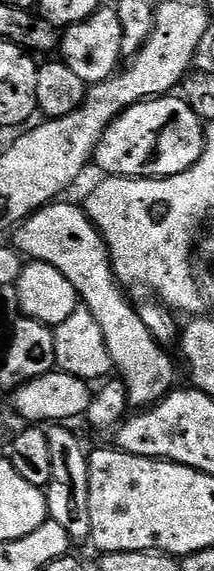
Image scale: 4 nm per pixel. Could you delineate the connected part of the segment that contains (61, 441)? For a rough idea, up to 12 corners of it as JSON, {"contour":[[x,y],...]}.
{"contour":[[69,425],[48,428],[49,518],[70,540],[91,529],[87,447]]}

